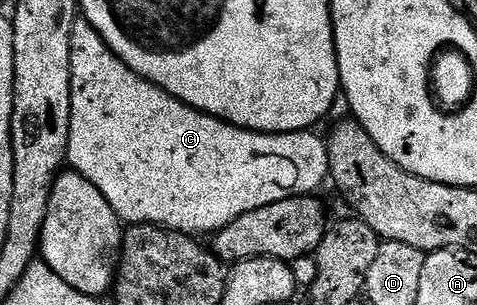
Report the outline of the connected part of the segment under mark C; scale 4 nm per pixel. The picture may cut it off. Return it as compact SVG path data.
M84 18L75 19L72 26L72 54L70 55L70 73L72 74L72 114L70 115L70 133L68 134L68 150L66 158L69 167L79 172L108 202L114 205L114 213L119 221L135 224L158 224L161 228L170 228L174 232L213 234L236 222L244 214L256 210L260 206L272 206L272 202L280 202L293 196L308 196L317 193L322 183L327 183L330 174L330 163L326 153L325 139L320 135L313 136L313 131L305 132L253 132L247 128L237 128L227 120L217 120L206 112L197 112L192 106L177 100L163 88L158 88L148 82L140 74L136 74L121 60L111 48L106 45L104 38Z

